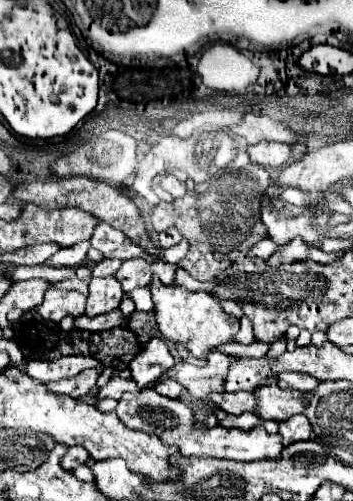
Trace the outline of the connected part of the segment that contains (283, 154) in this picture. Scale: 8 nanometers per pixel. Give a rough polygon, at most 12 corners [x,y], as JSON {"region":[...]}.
{"region":[[259,142],[247,148],[253,164],[279,168],[287,164],[291,146]]}

